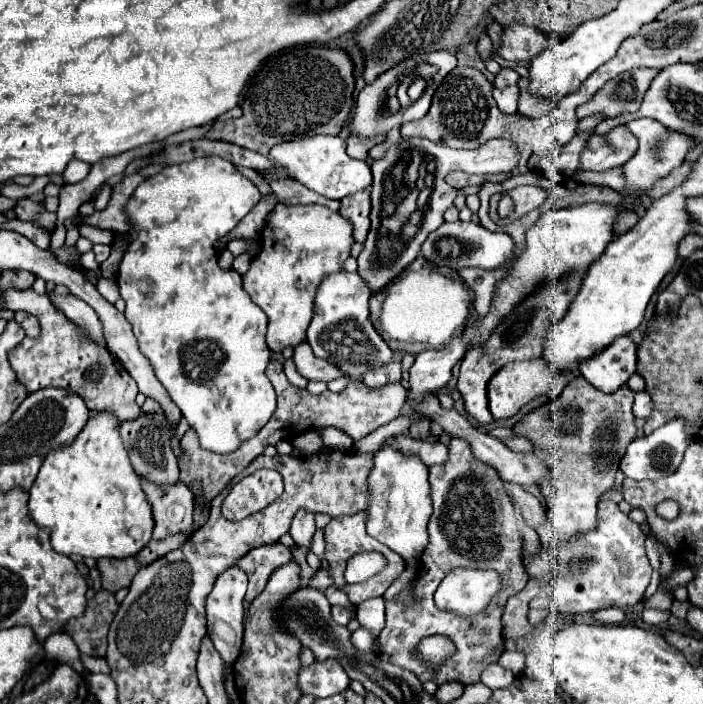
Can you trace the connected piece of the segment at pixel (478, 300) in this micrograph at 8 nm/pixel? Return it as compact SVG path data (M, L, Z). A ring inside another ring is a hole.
M506 265L498 267L498 269L490 269L490 271L476 269L476 267L458 271L460 279L474 293L474 309L478 315L486 315L490 311L490 301L496 291L496 283L506 279L506 271L508 271Z

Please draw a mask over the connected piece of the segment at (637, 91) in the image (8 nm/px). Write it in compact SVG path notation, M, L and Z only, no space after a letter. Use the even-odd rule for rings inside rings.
M636 69L610 79L600 91L596 91L596 95L588 103L576 109L578 119L590 115L604 115L606 119L614 119L626 113L636 113L654 75L656 71Z

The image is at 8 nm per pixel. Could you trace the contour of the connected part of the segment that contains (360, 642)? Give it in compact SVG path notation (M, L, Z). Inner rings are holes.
M360 627L358 631L354 631L354 633L352 633L352 643L354 643L358 649L368 651L368 649L372 649L374 639L372 639L372 635L370 635L364 627Z

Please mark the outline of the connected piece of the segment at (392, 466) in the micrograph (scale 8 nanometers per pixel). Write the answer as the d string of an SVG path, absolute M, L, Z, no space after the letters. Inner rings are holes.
M384 447L376 453L374 469L370 473L370 505L368 513L368 533L382 541L386 547L396 551L406 567L416 567L428 545L426 525L432 515L430 483L426 465L414 457L396 451L394 447Z

